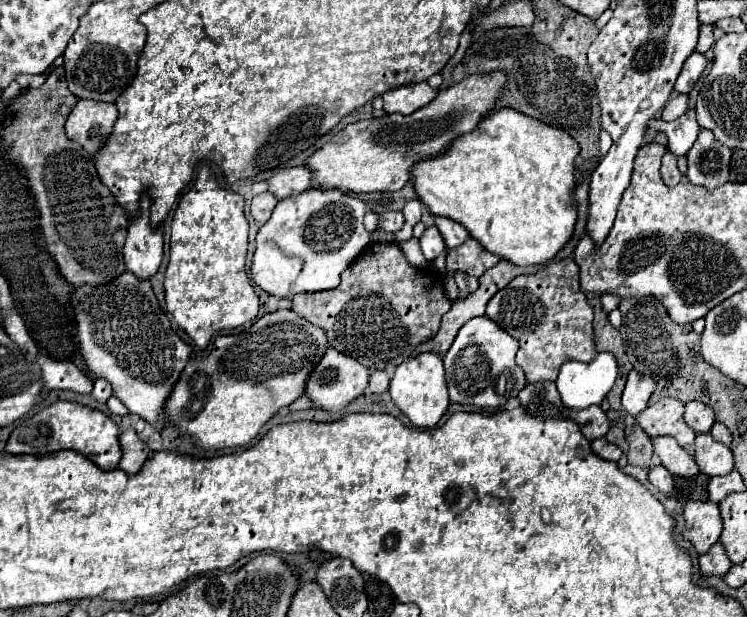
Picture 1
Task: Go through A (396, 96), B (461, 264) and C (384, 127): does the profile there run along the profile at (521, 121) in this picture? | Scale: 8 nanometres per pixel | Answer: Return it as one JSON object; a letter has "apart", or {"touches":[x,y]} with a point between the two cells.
{"A":"apart","B":{"touches":[483,247]},"C":{"touches":[449,143]}}

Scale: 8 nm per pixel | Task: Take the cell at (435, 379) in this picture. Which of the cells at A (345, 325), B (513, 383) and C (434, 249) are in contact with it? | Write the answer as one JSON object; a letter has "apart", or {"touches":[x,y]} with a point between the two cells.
{"A":{"touches":[402,362]},"B":{"touches":[445,380]},"C":"apart"}

